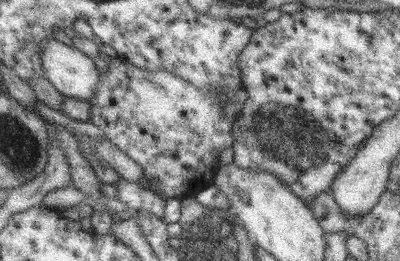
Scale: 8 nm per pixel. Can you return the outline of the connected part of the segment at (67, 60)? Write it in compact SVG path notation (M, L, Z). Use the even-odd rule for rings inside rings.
M49 37L49 43L41 47L41 57L46 78L65 96L77 100L91 101L96 94L101 72L95 62L78 50L74 45L59 42L57 38Z

